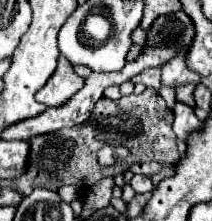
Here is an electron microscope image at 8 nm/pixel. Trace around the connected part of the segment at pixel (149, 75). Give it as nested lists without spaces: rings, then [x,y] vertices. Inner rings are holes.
[[[151,67],[151,69],[145,69],[139,75],[135,75],[133,83],[145,83],[151,89],[159,89],[159,83],[161,83],[159,77],[161,77],[161,69],[159,67],[155,67],[155,69]]]

